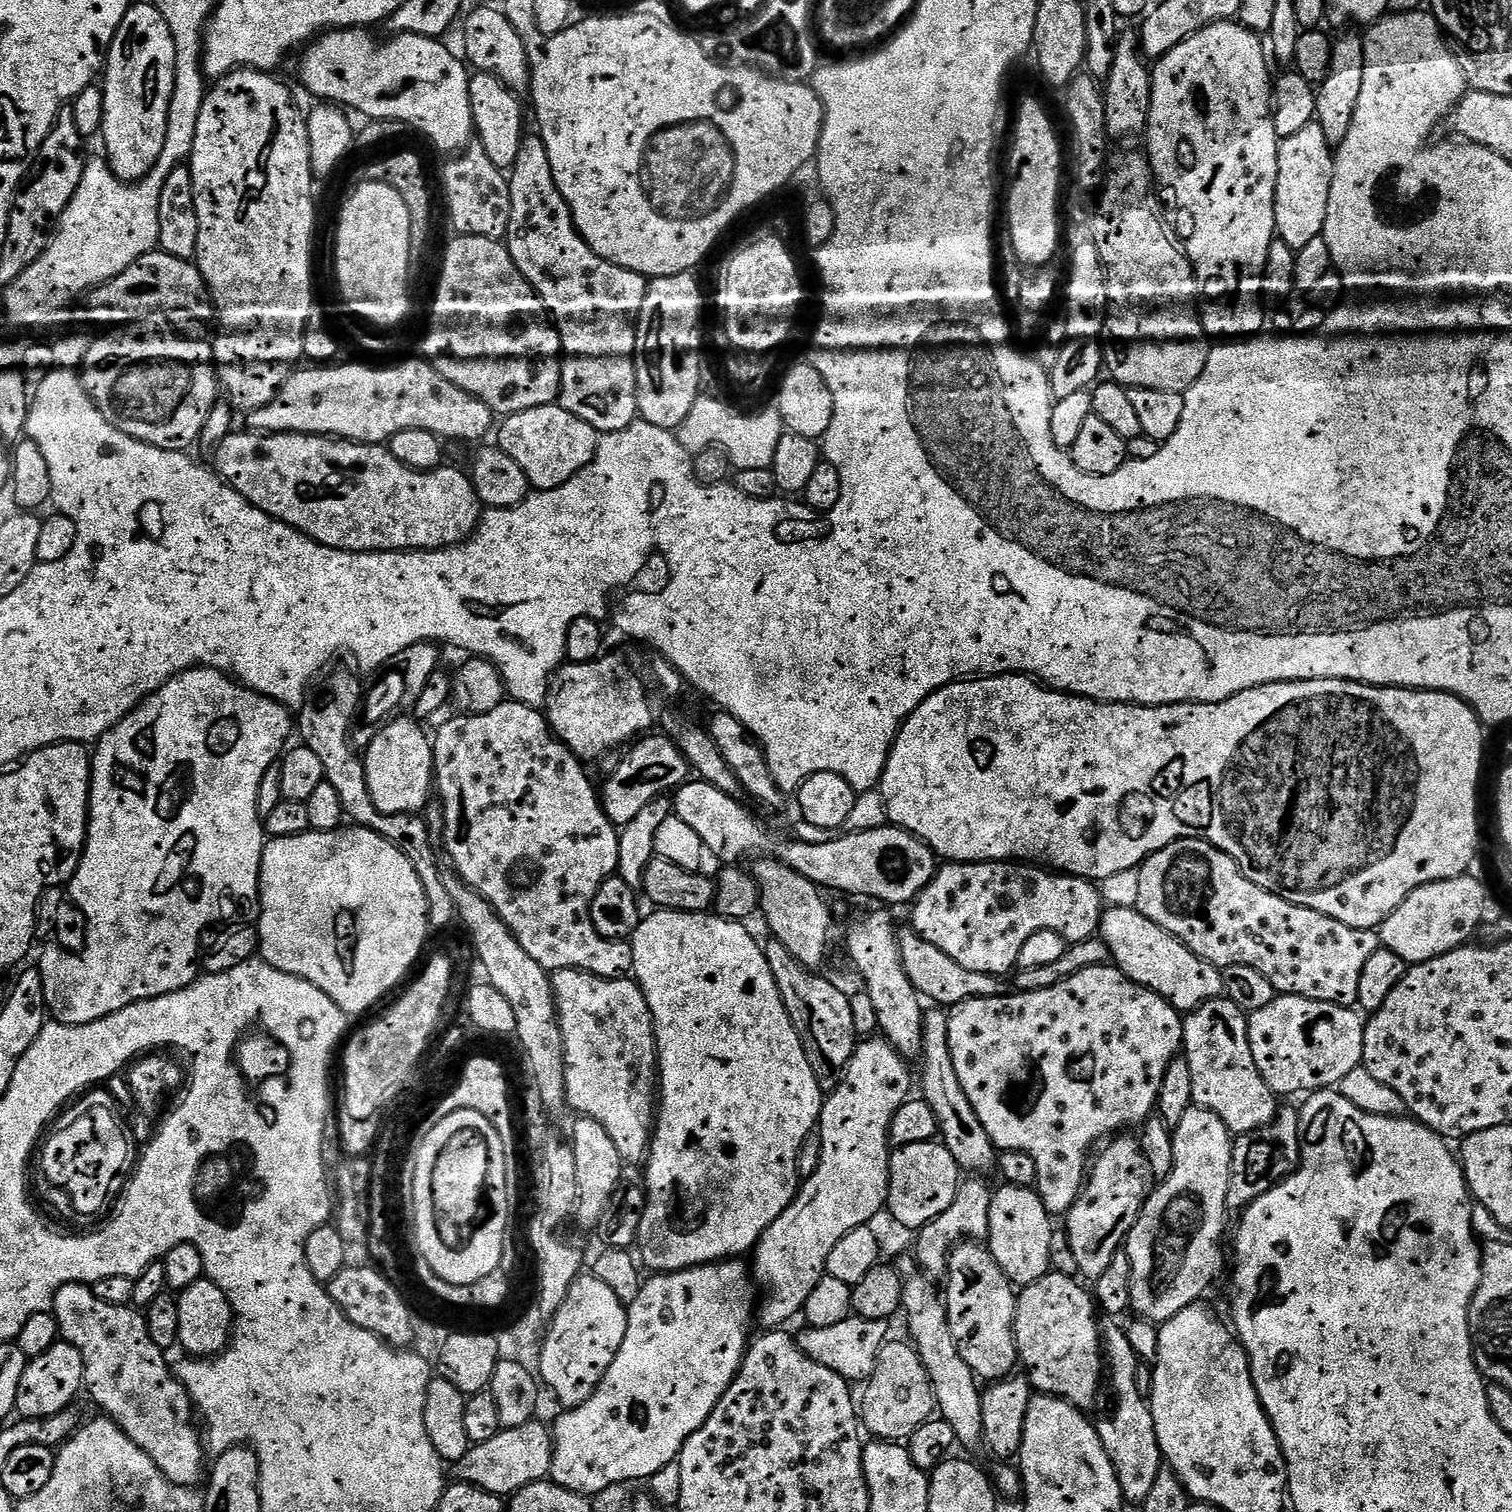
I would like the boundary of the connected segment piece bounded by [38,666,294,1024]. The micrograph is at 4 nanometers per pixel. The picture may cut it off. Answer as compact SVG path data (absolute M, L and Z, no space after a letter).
M193 666L187 668L185 672L178 673L174 678L170 678L156 692L151 692L137 708L132 711L126 718L122 718L122 722L114 725L105 736L95 741L92 757L92 786L88 794L88 841L84 843L84 853L80 859L78 870L72 875L70 881L70 900L80 907L80 912L84 915L84 920L88 923L88 937L84 940L84 949L80 953L67 952L64 948L59 948L56 942L49 943L48 948L40 956L38 967L40 969L40 977L42 978L42 990L44 991L44 1007L47 1015L58 1024L89 1024L90 1022L98 1022L102 1018L106 1018L110 1014L114 1014L118 1010L122 1010L126 1006L130 1006L134 1002L142 1002L150 998L158 998L162 994L170 994L182 990L186 986L190 986L198 979L198 957L202 952L202 943L200 944L200 935L207 930L211 924L216 924L219 920L236 920L237 925L252 926L260 919L260 863L262 862L262 854L264 853L264 845L266 843L265 825L258 819L256 821L256 811L260 808L260 800L262 801L261 784L263 776L274 763L281 759L282 753L285 751L286 745L289 743L288 735L293 735L294 720L290 717L289 709L285 708L276 700L270 699L269 696L263 696L255 692L253 688L246 688L243 684L237 682L229 673L220 671L219 668L210 668L207 666Z

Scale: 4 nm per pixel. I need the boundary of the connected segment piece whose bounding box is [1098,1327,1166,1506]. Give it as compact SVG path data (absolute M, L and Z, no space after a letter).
M1105 1327L1102 1332L1102 1351L1106 1361L1106 1380L1110 1388L1112 1384L1112 1392L1116 1395L1116 1409L1098 1424L1102 1446L1106 1446L1106 1454L1118 1474L1125 1501L1129 1505L1140 1506L1150 1495L1150 1489L1166 1461L1160 1452L1152 1405L1145 1393L1144 1396L1140 1393L1140 1356L1131 1338L1120 1328Z

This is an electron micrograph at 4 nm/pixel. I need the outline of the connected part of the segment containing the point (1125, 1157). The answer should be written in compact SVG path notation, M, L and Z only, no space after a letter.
M1117 1135L1109 1144L1112 1145L1100 1157L1095 1157L1087 1173L1086 1183L1080 1190L1080 1197L1066 1213L1070 1249L1074 1252L1079 1275L1088 1282L1102 1278L1114 1254L1125 1247L1128 1232L1134 1222L1138 1222L1140 1211L1144 1209L1144 1204L1154 1188L1150 1166L1135 1135Z

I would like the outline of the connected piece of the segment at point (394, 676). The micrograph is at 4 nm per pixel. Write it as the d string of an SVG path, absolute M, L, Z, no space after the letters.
M432 642L415 644L384 663L384 684L376 680L369 688L367 685L362 696L364 724L357 723L350 733L350 739L357 749L367 749L368 744L376 737L377 731L388 721L411 713L415 709L418 698L422 698L422 686L426 686L426 682L430 682L430 674L434 674L441 667L439 651L441 652L441 649Z

